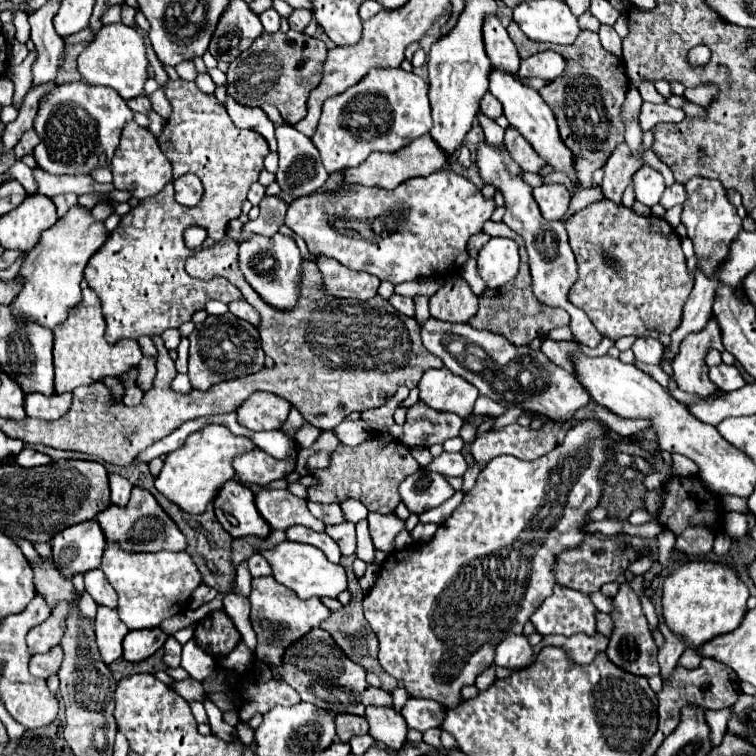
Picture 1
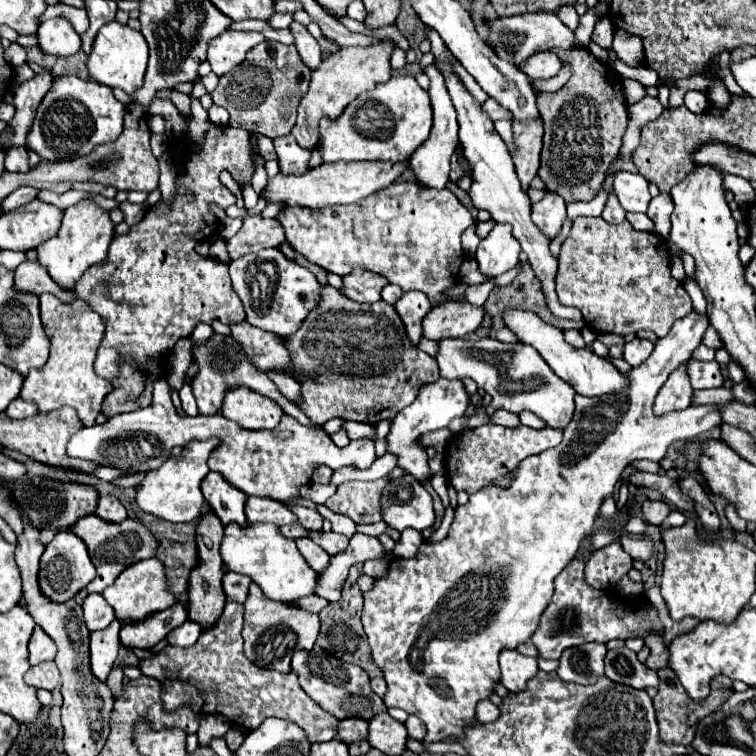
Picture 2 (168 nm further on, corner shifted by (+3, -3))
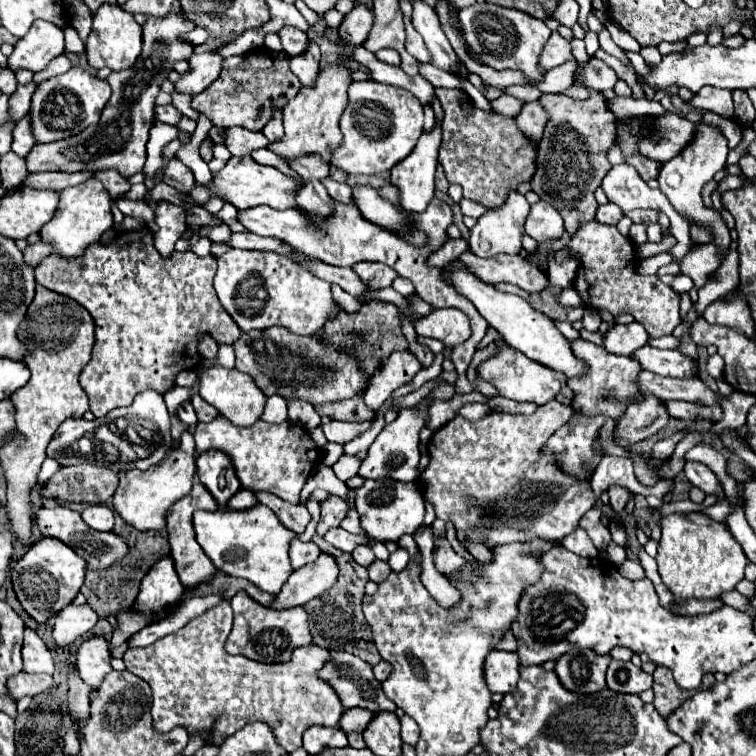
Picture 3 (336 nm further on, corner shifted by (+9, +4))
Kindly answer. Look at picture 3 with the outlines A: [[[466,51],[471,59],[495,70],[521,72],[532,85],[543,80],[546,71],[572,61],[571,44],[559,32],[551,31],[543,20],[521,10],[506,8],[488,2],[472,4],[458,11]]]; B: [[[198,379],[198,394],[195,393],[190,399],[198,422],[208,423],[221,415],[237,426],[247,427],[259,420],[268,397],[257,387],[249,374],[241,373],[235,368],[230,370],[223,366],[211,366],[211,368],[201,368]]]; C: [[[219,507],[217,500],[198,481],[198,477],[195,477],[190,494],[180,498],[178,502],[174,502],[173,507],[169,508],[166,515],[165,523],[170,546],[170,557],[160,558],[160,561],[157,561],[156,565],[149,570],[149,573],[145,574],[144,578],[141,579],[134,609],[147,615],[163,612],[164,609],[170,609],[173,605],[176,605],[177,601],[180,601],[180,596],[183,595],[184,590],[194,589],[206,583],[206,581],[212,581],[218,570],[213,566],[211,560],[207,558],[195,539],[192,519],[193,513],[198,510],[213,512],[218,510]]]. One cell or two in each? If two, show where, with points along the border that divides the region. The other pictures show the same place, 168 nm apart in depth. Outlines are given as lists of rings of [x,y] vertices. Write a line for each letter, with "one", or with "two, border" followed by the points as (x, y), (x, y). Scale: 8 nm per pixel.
A: two, border (552, 31), (544, 43), (538, 58), (539, 65), (545, 71)
B: two, border (197, 394), (209, 403), (219, 414)
C: two, border (170, 557), (177, 577), (185, 589)

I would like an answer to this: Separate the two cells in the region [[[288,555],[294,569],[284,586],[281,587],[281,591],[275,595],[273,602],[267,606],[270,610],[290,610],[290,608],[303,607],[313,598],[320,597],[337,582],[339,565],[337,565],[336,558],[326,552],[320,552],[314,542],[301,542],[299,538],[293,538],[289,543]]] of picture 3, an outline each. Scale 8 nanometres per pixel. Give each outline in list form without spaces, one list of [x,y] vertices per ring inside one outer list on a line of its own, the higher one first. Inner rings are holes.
[[[293,538],[289,543],[289,560],[294,569],[309,565],[317,560],[320,555],[318,546],[314,542],[301,542],[299,538]]]
[[[321,552],[317,560],[293,572],[287,578],[281,591],[275,595],[273,602],[267,606],[270,610],[290,610],[303,607],[307,602],[318,598],[337,582],[339,565],[336,558]]]

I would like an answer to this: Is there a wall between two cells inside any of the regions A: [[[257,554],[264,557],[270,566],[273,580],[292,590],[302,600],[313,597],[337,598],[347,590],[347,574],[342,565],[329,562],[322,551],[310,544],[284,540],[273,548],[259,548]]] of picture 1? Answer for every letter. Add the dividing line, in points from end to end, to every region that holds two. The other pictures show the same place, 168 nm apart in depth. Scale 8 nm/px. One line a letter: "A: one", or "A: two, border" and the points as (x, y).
A: one

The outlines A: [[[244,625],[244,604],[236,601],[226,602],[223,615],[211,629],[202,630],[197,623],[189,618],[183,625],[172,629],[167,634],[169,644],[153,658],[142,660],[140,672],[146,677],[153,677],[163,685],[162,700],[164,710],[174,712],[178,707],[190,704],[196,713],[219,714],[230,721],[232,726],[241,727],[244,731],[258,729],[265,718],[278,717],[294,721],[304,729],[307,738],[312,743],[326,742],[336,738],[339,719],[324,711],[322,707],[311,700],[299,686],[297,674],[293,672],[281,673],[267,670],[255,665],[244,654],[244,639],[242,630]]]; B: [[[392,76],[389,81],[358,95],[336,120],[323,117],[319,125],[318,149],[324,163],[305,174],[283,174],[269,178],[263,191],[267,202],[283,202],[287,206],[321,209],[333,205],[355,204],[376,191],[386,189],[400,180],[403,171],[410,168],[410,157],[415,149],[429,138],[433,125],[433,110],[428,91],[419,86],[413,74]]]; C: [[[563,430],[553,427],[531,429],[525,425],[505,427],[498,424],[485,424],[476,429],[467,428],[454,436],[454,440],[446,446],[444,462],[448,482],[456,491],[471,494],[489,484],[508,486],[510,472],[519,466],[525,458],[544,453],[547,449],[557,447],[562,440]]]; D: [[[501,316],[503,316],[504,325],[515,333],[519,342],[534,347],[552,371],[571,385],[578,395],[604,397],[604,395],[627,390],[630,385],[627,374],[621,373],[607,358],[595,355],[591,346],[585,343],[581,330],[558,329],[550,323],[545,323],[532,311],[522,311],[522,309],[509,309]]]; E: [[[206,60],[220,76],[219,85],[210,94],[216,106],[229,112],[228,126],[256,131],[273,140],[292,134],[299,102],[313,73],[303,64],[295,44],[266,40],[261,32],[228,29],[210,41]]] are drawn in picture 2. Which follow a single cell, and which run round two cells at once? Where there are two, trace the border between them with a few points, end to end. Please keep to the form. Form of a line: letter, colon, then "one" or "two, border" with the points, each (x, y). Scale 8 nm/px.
A: two, border (202, 630), (196, 641), (186, 648), (169, 644)
B: two, border (409, 158), (407, 157), (397, 162), (377, 159), (348, 162), (338, 160), (324, 163)
C: one
D: two, border (563, 330), (563, 337), (570, 344), (577, 348), (586, 346)
E: two, border (265, 40), (256, 44), (239, 64), (220, 76)

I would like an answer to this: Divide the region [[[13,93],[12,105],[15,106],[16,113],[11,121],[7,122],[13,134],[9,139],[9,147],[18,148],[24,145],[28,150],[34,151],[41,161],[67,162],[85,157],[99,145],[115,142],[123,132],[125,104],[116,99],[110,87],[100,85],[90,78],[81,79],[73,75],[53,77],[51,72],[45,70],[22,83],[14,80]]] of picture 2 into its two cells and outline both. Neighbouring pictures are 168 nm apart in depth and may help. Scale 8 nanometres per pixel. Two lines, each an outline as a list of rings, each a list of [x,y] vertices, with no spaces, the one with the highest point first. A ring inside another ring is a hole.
[[[45,70],[22,83],[14,80],[12,105],[15,106],[16,113],[11,121],[7,122],[7,126],[12,128],[13,134],[9,139],[10,148],[18,148],[20,145],[26,146],[27,133],[34,121],[41,100],[52,87],[53,78],[52,73]]]
[[[73,75],[54,77],[51,89],[41,100],[31,128],[26,136],[26,147],[34,151],[41,161],[67,162],[75,158],[85,157],[92,153],[99,145],[115,142],[123,132],[125,104],[120,103],[107,85],[100,85],[96,81],[81,79]]]

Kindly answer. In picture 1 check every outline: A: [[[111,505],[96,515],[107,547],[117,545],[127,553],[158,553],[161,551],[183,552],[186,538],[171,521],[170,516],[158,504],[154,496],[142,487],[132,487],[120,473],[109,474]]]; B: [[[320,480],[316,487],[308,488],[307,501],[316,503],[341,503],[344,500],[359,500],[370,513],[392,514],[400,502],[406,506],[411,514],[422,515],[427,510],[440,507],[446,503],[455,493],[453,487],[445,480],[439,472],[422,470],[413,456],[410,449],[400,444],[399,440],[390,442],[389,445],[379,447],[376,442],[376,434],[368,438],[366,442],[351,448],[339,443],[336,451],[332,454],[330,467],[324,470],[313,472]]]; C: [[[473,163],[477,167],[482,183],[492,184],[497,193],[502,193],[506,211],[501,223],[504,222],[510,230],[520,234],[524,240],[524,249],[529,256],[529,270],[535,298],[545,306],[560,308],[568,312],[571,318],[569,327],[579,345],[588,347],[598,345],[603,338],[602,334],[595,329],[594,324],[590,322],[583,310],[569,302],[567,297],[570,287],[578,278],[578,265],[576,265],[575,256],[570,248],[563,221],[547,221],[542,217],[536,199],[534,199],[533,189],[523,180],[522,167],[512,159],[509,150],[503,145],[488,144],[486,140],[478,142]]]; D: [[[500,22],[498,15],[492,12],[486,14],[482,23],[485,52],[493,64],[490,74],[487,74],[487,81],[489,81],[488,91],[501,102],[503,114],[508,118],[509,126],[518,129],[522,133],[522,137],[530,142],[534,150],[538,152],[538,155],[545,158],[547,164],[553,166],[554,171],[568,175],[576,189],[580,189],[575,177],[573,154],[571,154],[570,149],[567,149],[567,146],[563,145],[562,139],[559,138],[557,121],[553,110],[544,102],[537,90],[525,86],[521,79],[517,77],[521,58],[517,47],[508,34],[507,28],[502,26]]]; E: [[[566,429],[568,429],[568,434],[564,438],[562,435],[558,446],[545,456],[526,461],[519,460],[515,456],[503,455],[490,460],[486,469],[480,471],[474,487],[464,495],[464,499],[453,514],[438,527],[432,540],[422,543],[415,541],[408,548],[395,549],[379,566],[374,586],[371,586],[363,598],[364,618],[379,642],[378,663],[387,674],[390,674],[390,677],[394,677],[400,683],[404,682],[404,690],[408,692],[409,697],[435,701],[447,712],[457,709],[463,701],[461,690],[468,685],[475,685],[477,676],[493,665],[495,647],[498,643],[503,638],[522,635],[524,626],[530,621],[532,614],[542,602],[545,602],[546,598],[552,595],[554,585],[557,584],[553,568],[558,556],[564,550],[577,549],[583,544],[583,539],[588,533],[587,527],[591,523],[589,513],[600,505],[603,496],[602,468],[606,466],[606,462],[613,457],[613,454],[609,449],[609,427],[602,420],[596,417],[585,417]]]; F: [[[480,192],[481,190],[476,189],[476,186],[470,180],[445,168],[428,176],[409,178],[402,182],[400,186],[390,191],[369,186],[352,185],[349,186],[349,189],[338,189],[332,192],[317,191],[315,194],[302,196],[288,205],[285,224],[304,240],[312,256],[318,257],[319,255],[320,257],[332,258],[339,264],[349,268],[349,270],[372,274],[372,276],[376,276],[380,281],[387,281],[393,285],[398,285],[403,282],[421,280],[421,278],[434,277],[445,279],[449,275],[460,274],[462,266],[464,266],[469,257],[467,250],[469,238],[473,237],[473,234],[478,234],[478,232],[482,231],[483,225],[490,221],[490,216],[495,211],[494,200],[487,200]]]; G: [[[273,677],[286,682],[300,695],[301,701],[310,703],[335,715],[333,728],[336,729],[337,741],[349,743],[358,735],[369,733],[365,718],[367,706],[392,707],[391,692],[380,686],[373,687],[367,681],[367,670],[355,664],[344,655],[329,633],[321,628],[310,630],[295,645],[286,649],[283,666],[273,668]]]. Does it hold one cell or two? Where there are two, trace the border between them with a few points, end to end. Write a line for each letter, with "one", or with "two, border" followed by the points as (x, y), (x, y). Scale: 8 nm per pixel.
A: two, border (133, 487), (124, 507), (119, 507), (114, 503), (111, 504)
B: two, border (420, 469), (407, 475), (397, 485), (398, 497), (401, 501)
C: one
D: two, border (493, 65), (504, 66), (516, 75)
E: one
F: one
G: two, border (335, 715), (338, 713), (351, 713), (364, 717)

